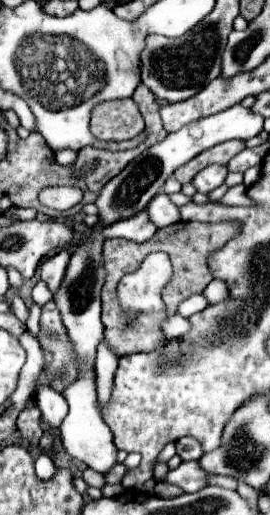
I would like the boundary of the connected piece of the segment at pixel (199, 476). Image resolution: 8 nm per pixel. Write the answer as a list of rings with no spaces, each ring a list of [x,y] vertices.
[[[186,461],[186,463],[180,463],[180,467],[176,467],[174,471],[168,471],[166,481],[172,485],[178,485],[186,493],[194,493],[208,485],[208,477],[210,473],[202,469],[200,461]]]

